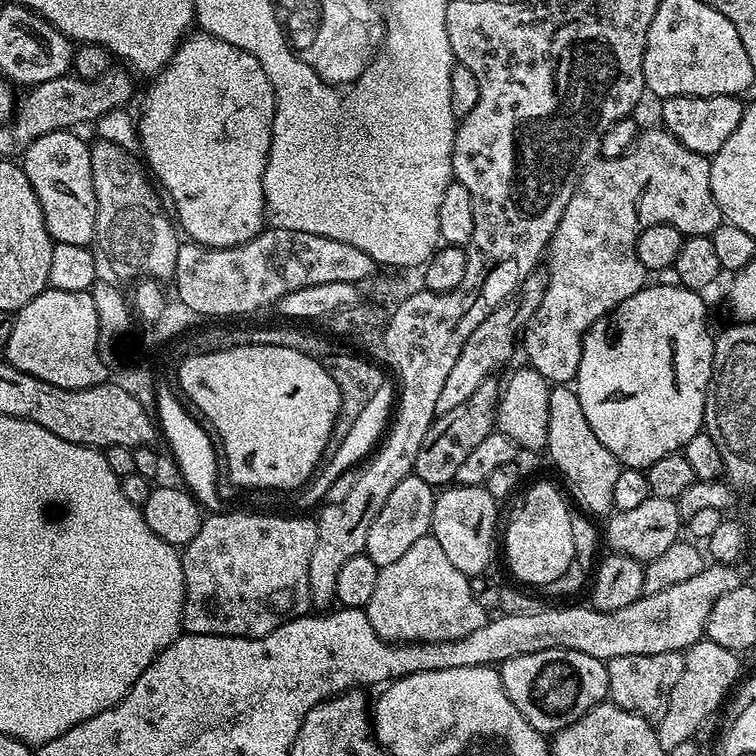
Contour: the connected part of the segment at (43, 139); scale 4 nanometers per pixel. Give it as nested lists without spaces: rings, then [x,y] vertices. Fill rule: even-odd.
[[[72,130],[51,132],[42,134],[22,153],[22,167],[26,178],[30,180],[30,186],[34,188],[34,194],[38,198],[38,206],[42,208],[46,230],[52,236],[55,243],[70,242],[70,246],[89,247],[96,239],[96,195],[94,194],[94,182],[90,174],[90,144],[82,137],[75,136]]]

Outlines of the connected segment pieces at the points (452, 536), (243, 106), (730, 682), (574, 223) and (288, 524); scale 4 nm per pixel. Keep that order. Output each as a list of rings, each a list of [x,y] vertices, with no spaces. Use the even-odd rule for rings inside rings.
[[[456,484],[445,487],[437,495],[430,535],[438,542],[438,546],[442,546],[446,558],[450,558],[450,562],[458,566],[458,570],[462,570],[466,577],[479,577],[487,573],[484,571],[492,564],[492,547],[498,544],[496,508],[498,501],[483,486]]]
[[[192,34],[181,40],[180,45],[176,48],[176,53],[169,58],[168,63],[155,76],[151,77],[149,84],[152,85],[144,92],[144,105],[140,108],[140,116],[138,112],[139,151],[144,152],[143,163],[146,165],[147,171],[154,177],[155,183],[161,189],[164,187],[172,195],[172,204],[176,207],[177,217],[175,216],[175,219],[178,221],[179,231],[193,244],[201,244],[207,248],[233,248],[239,244],[244,244],[250,238],[254,238],[266,224],[264,171],[266,170],[268,151],[272,141],[276,95],[270,86],[270,78],[266,76],[266,70],[262,70],[258,58],[230,46],[230,42],[222,42],[217,36],[199,35]]]
[[[702,638],[685,648],[683,653],[682,675],[679,676],[674,690],[670,690],[666,714],[662,714],[662,718],[655,725],[658,742],[662,742],[665,754],[674,750],[674,746],[682,746],[682,742],[693,739],[697,735],[695,732],[719,710],[720,703],[729,699],[730,693],[741,679],[741,657],[726,650],[726,646],[718,646],[718,642]]]
[[[618,158],[613,160],[597,159],[585,170],[576,193],[570,198],[562,218],[548,244],[546,264],[546,283],[542,302],[538,306],[528,327],[522,333],[522,352],[528,355],[527,363],[552,386],[568,386],[578,374],[578,366],[582,358],[582,343],[585,332],[594,326],[594,322],[605,319],[630,294],[638,294],[646,286],[646,270],[636,257],[636,246],[628,244],[628,234],[638,234],[638,220],[626,220],[622,216],[622,206],[628,212],[628,196],[624,192],[624,172],[618,172]]]
[[[224,512],[221,516],[216,514],[205,515],[202,526],[198,534],[189,544],[183,545],[180,561],[184,571],[184,618],[182,628],[185,633],[194,636],[265,636],[278,626],[282,626],[288,620],[293,620],[296,616],[303,616],[313,607],[310,598],[310,554],[314,554],[314,542],[316,541],[316,520],[304,514],[291,514],[292,516],[282,516],[283,514],[249,514],[244,512]]]

